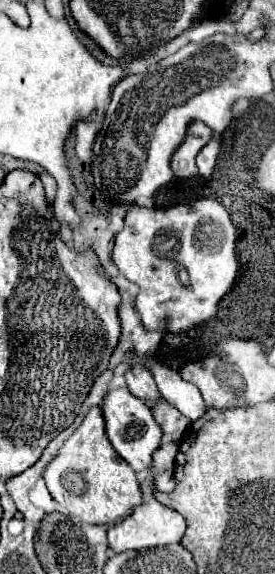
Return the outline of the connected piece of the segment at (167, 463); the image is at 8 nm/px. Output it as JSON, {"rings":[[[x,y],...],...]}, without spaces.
{"rings":[[[170,441],[170,443],[162,443],[160,449],[156,449],[156,453],[153,454],[153,475],[160,470],[173,469],[175,466],[176,453],[178,453],[178,445],[176,445],[174,441]]]}

